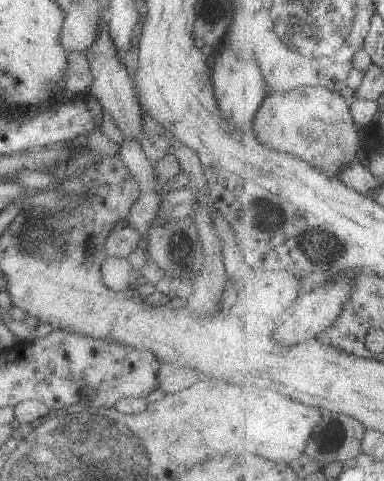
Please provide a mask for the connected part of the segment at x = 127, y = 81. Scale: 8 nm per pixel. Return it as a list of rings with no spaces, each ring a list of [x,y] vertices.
[[[106,17],[102,18],[97,24],[97,35],[92,44],[85,50],[91,75],[91,86],[89,92],[95,94],[99,104],[104,111],[113,118],[114,123],[120,130],[124,139],[134,137],[139,140],[139,132],[141,131],[141,112],[139,102],[135,97],[133,82],[122,62],[117,55],[116,47],[113,45],[110,33],[107,29]]]

